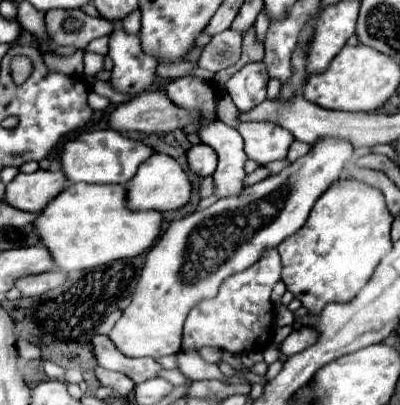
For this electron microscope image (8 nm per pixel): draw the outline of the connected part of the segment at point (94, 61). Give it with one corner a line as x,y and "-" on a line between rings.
85,52
85,74
95,76
103,70
103,56
99,54
87,54

